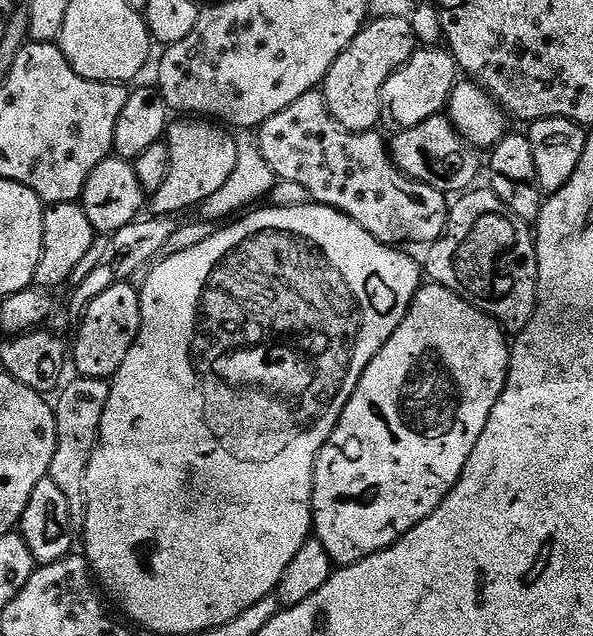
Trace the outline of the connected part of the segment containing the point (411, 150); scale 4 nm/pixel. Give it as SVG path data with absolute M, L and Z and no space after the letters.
M449 116L429 117L424 119L424 123L416 123L416 127L395 134L394 141L392 137L389 142L390 156L393 157L395 165L409 177L417 177L419 181L438 183L447 181L450 185L466 185L462 187L475 184L474 176L477 175L481 165L483 168L483 158L482 161L478 158L479 150L467 137L462 136Z

